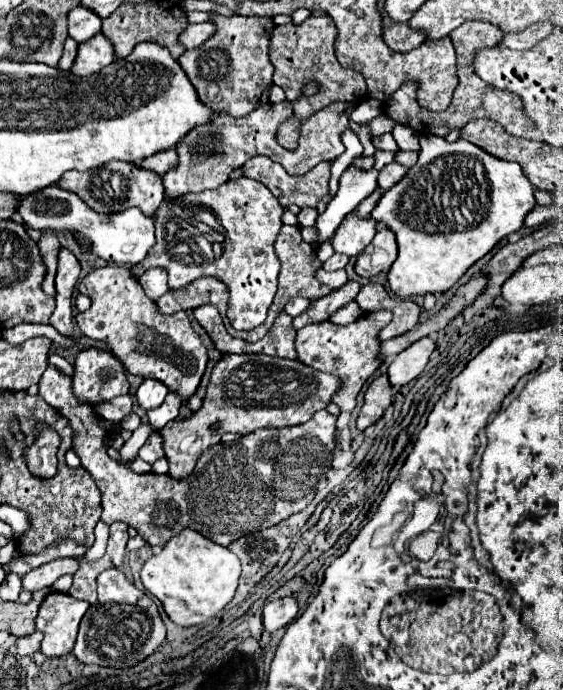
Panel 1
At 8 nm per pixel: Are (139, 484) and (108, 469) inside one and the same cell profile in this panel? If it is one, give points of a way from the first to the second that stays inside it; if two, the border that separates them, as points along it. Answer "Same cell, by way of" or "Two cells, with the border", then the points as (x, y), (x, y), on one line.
Same cell, by way of (123, 481)

